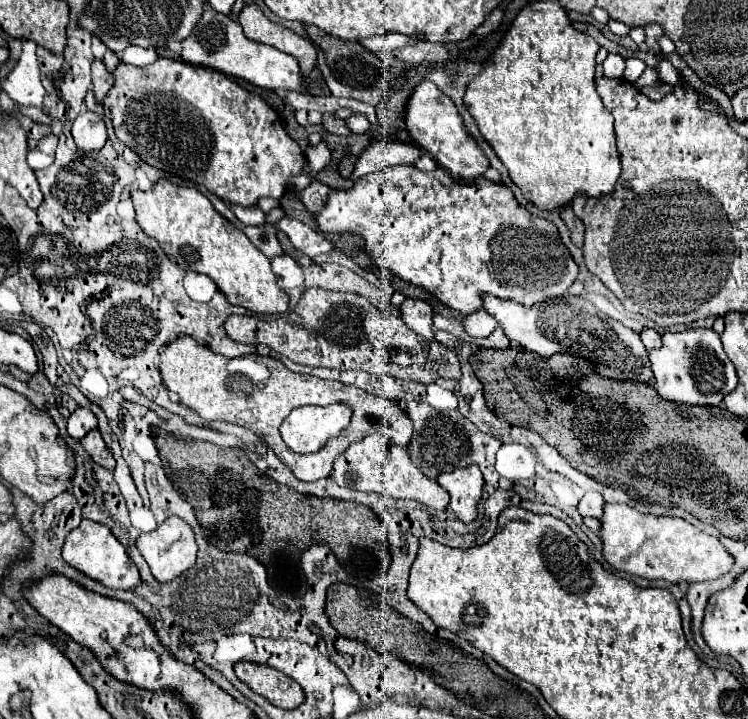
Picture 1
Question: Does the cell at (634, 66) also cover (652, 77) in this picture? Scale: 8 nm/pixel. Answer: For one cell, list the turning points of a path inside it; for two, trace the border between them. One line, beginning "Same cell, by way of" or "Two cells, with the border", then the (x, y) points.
Two cells, with the border (633, 83), (636, 82), (636, 80), (638, 80), (638, 78), (644, 73), (644, 70), (647, 68), (647, 66)

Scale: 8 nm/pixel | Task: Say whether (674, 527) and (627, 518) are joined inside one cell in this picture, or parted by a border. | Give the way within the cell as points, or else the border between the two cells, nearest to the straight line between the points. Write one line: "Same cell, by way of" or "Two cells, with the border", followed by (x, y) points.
Same cell, by way of (651, 524)

